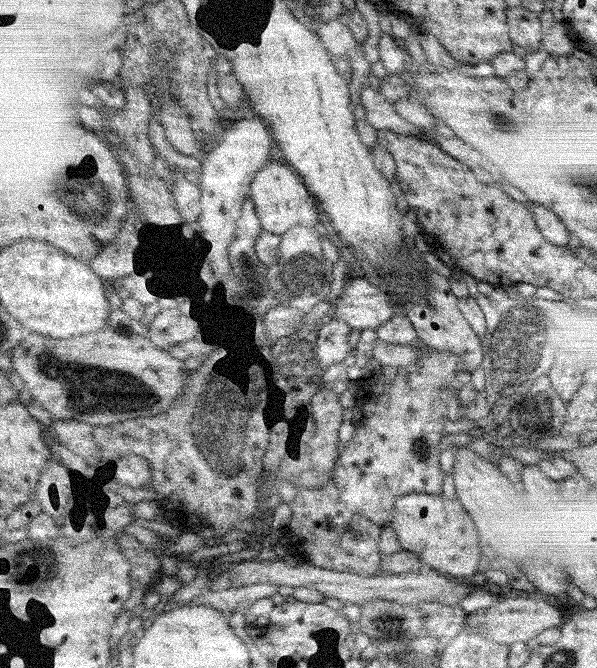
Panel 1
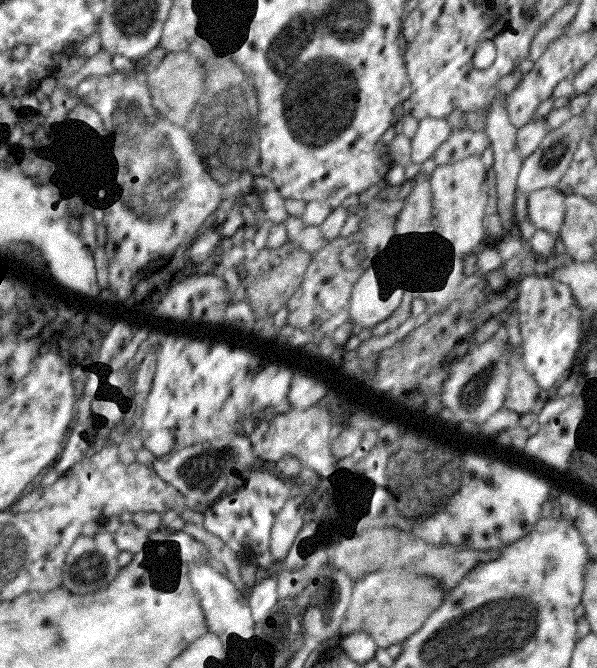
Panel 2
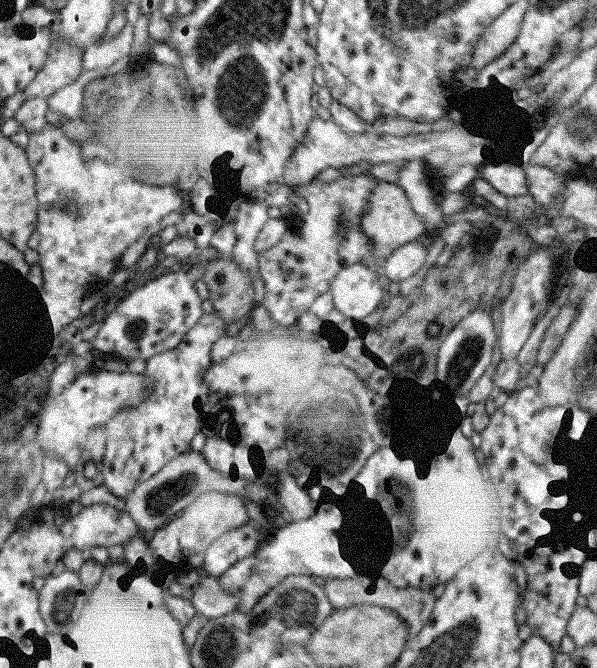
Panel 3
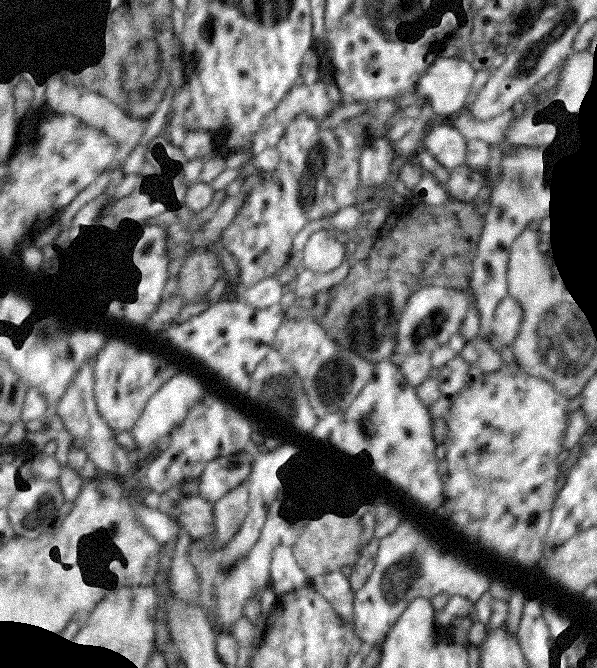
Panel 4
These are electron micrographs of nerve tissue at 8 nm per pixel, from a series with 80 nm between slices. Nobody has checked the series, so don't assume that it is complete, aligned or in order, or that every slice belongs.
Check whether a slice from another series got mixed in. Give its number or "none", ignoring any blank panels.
1

